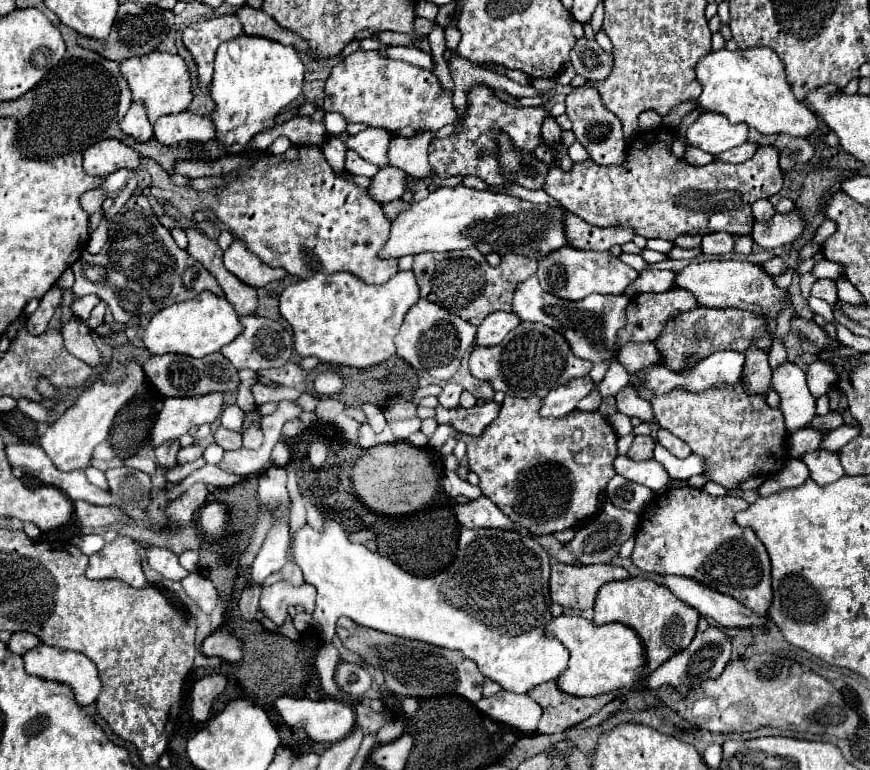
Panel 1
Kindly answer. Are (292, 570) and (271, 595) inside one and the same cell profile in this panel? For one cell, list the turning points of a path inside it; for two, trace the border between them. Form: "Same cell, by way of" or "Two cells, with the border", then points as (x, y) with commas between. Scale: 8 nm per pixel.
Two cells, with the border (261, 587), (272, 586), (272, 584), (276, 584), (280, 580), (287, 580), (296, 586), (305, 583)

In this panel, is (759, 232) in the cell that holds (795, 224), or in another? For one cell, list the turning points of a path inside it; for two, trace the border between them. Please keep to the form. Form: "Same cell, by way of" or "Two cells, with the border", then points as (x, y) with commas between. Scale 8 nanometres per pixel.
Same cell, by way of (766, 241)

